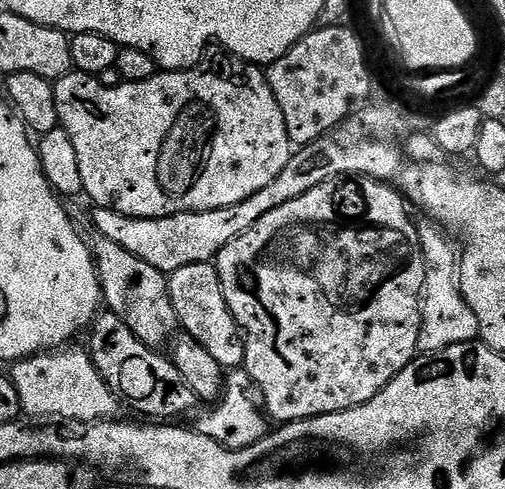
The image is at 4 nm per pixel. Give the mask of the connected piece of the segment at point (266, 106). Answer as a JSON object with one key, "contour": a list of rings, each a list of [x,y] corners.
{"contour":[[[219,54],[216,60],[204,59],[194,68],[184,68],[182,72],[163,70],[145,82],[124,82],[115,88],[101,86],[96,77],[86,76],[84,72],[74,70],[54,81],[54,86],[59,127],[63,128],[65,134],[69,134],[69,139],[73,141],[77,150],[77,162],[81,166],[83,190],[86,199],[91,199],[95,208],[117,210],[133,218],[165,218],[182,212],[204,212],[221,210],[225,206],[237,206],[237,202],[245,202],[249,194],[265,190],[265,186],[269,186],[269,182],[273,182],[273,178],[277,178],[281,170],[285,170],[293,155],[293,145],[285,130],[281,106],[277,106],[277,98],[273,98],[273,90],[269,86],[264,69],[260,65],[248,64],[245,60],[237,60],[227,54]]]}

